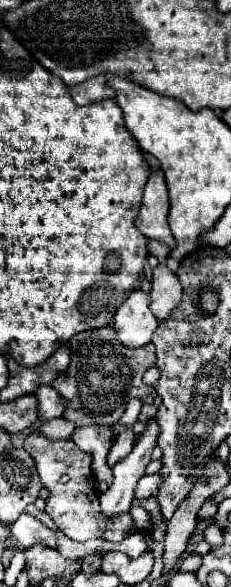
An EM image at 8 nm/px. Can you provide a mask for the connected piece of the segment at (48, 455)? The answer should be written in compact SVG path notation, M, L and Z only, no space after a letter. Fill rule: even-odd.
M36 432L24 440L24 448L34 458L44 486L50 488L50 496L46 500L44 512L54 520L58 530L62 530L68 538L78 542L84 542L88 538L122 542L126 538L132 522L130 514L116 516L116 520L104 520L104 516L100 516L98 492L94 490L94 474L90 468L88 452L80 450L72 440L48 440Z

